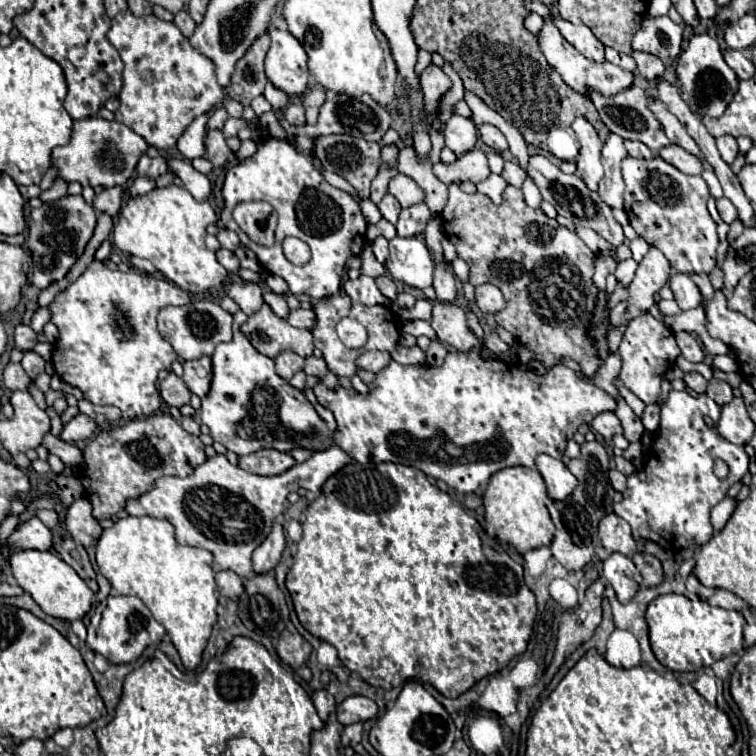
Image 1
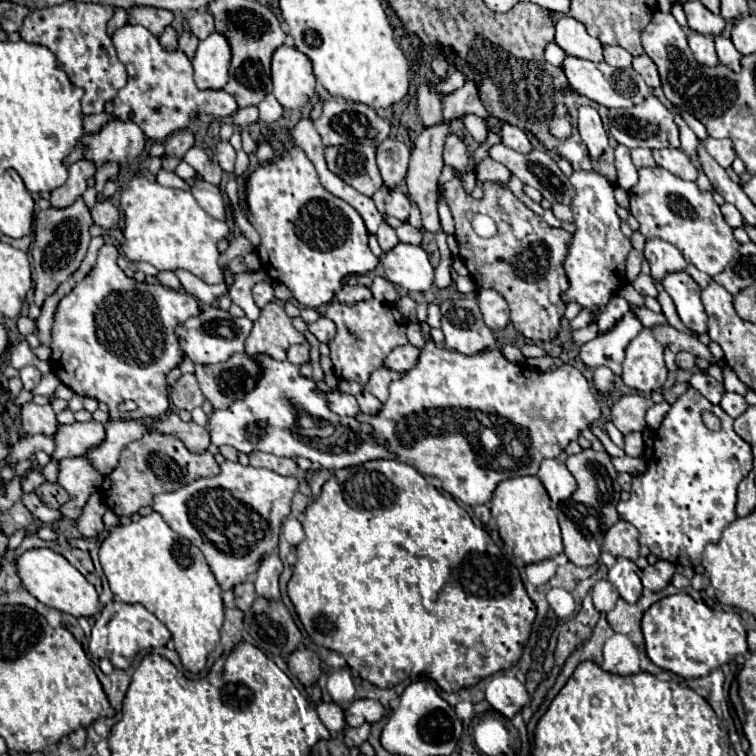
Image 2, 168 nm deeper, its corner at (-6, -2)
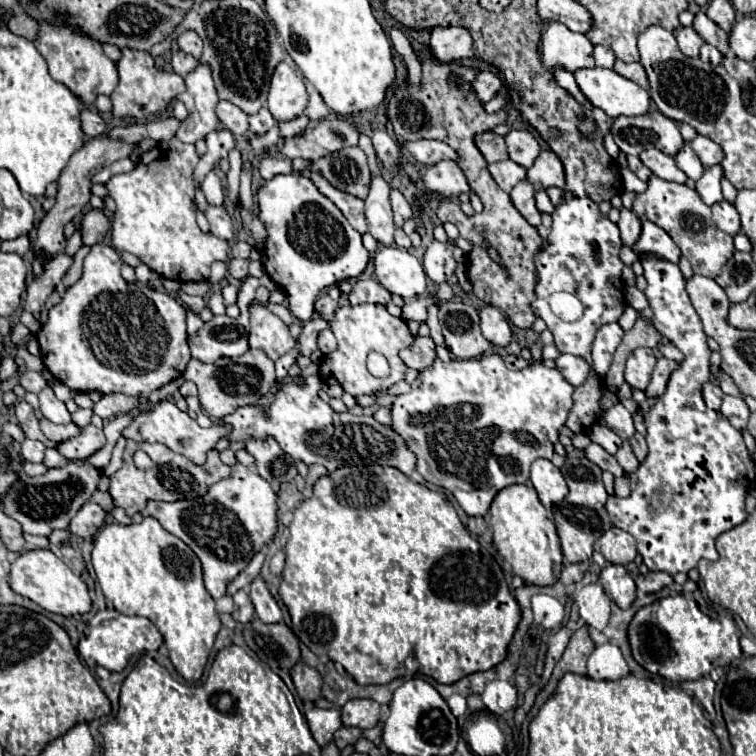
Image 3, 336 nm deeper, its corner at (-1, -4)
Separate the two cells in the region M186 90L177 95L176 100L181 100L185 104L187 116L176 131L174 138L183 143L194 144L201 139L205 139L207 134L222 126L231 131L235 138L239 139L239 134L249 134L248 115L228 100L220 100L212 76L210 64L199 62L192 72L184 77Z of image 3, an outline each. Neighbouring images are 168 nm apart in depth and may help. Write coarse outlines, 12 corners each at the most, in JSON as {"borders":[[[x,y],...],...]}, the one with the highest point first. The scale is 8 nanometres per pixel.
{"borders":[[[199,62],[176,100],[187,116],[174,138],[194,144],[221,126],[210,64]],[[219,100],[221,126],[239,139],[249,134],[248,115],[228,100]]]}

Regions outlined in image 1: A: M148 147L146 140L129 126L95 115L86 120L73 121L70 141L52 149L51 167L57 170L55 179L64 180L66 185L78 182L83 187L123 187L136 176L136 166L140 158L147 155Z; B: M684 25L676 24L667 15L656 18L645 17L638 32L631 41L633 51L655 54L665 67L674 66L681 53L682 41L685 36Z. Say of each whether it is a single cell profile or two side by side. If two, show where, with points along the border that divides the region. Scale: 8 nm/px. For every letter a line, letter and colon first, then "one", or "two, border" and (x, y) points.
A: one
B: one

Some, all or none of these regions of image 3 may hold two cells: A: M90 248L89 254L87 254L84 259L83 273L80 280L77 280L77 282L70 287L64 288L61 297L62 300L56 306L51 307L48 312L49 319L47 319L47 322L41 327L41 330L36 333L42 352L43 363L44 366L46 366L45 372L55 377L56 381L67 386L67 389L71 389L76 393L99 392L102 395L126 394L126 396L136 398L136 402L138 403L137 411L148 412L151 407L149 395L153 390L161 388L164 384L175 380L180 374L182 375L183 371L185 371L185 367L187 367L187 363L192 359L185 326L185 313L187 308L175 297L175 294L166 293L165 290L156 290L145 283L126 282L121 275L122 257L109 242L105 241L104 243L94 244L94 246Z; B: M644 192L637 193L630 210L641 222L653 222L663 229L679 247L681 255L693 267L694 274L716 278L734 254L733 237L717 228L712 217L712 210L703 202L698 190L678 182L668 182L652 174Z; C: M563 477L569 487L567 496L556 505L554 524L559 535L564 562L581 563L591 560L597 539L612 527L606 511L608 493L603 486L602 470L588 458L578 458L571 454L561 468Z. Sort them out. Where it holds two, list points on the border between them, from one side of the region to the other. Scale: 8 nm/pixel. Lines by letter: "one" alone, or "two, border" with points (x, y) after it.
A: one
B: one
C: one

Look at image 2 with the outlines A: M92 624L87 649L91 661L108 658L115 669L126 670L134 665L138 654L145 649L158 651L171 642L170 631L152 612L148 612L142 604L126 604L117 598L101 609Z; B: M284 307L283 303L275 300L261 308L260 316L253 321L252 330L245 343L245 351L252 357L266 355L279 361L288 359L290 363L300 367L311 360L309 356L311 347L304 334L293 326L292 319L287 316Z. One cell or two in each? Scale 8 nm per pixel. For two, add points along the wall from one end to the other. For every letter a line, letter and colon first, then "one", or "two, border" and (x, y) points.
A: one
B: two, border (307, 341), (293, 343), (286, 351), (287, 358)

